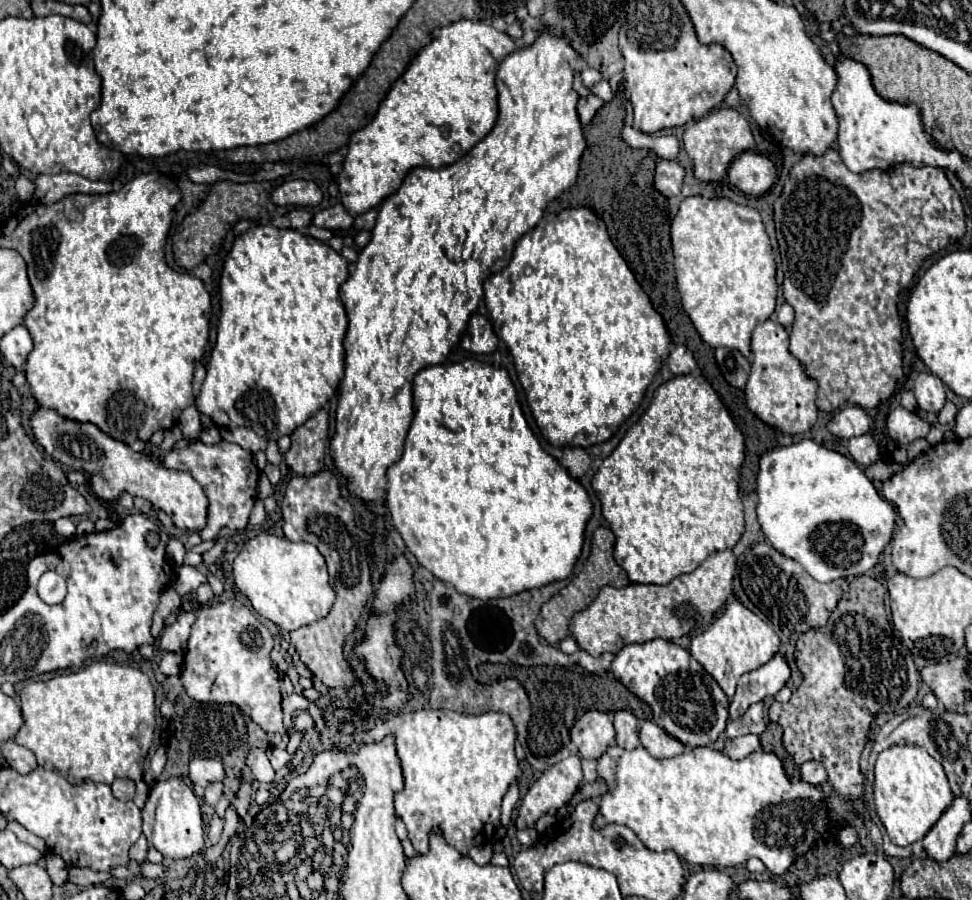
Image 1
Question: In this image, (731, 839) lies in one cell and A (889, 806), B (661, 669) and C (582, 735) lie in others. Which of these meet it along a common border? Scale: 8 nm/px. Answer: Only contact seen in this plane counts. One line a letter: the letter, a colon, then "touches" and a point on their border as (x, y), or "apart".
A: apart
B: touches (702, 746)
C: touches (605, 751)

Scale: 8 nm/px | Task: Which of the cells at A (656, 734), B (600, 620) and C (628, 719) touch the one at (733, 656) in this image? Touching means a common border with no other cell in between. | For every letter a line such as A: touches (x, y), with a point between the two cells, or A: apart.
A: apart
B: touches (719, 611)
C: apart

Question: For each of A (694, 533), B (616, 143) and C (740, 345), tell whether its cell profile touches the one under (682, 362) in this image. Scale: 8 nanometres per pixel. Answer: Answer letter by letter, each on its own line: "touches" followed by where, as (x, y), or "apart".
A: touches (682, 374)
B: touches (686, 347)
C: apart

